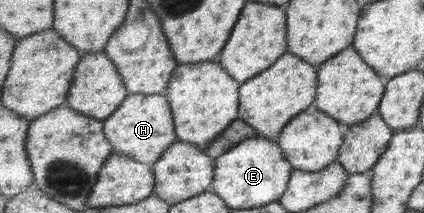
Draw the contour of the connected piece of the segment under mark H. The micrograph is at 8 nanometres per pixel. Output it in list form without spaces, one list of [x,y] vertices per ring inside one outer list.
[[[129,92],[123,104],[104,120],[104,133],[110,138],[115,152],[123,153],[152,168],[163,153],[177,140],[174,113],[167,96],[163,94],[133,94]]]

